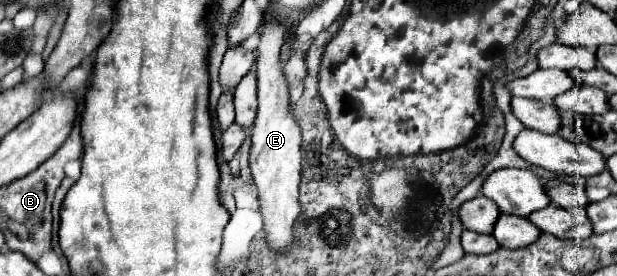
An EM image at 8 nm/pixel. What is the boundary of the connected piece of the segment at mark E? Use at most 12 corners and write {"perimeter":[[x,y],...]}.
{"perimeter":[[261,28],[249,166],[273,250],[299,216],[301,128],[279,50]]}

